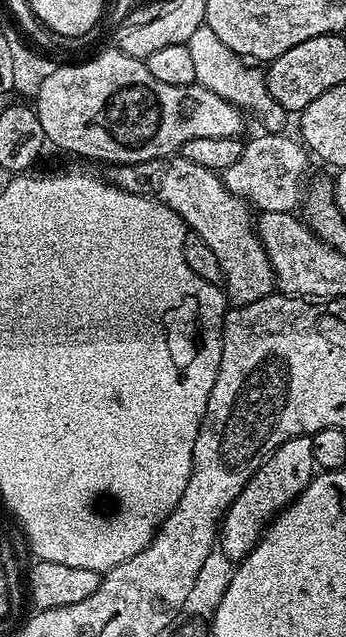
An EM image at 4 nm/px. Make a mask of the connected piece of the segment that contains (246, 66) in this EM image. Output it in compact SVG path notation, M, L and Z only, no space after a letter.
M206 24L197 28L197 32L193 32L193 36L187 41L187 47L193 59L193 72L198 85L209 88L209 92L221 96L221 100L233 104L240 112L246 112L248 115L256 114L263 121L262 129L266 133L282 134L288 129L286 126L289 111L281 108L281 104L277 104L277 100L269 96L266 73L258 65L233 52L233 48L228 48L216 36L213 28L209 28Z

